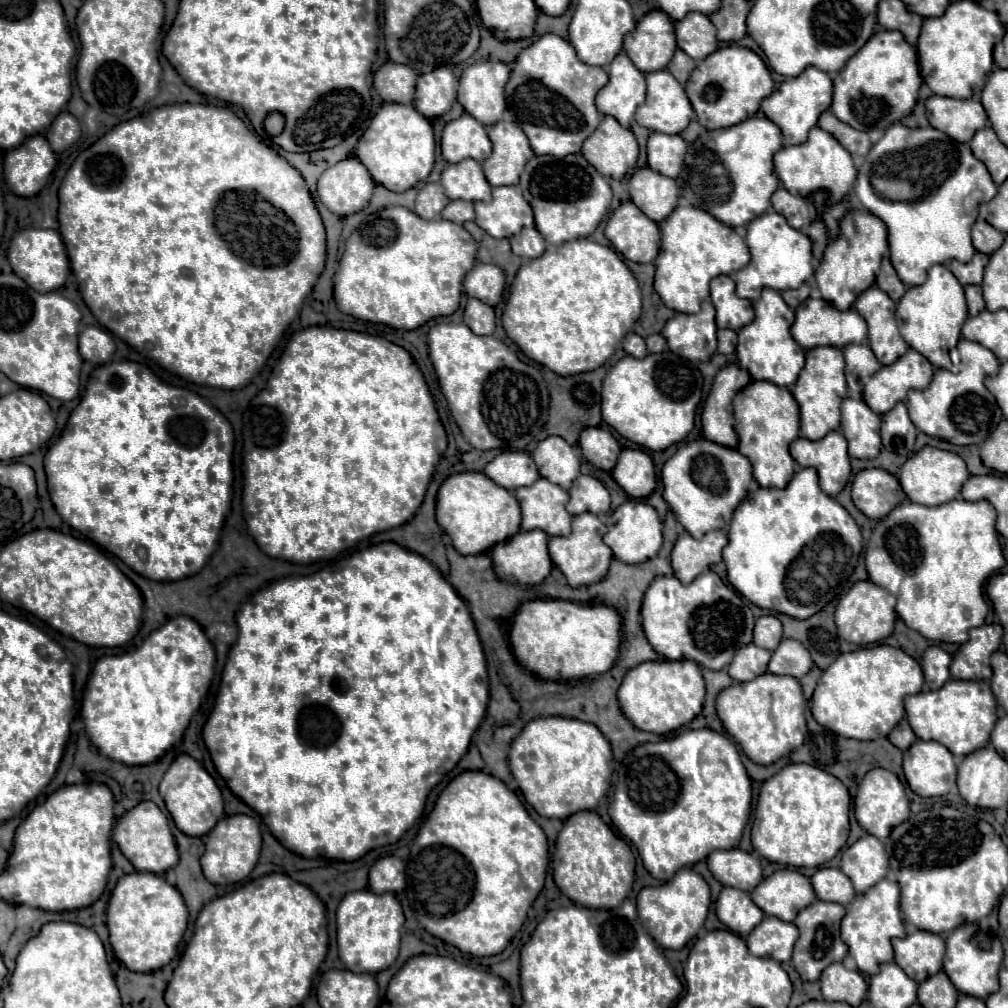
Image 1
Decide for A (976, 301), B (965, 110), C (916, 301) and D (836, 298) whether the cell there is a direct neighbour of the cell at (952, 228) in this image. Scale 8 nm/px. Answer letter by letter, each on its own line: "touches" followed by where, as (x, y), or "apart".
A: apart
B: touches (945, 133)
C: touches (926, 274)
D: touches (885, 227)

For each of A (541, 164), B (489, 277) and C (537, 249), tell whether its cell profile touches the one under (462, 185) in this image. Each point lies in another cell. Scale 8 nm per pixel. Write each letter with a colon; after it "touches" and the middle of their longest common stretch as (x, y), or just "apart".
A: apart
B: apart
C: apart

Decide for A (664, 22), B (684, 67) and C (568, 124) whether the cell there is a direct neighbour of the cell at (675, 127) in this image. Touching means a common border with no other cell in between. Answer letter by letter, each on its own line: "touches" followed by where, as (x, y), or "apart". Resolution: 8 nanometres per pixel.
A: touches (655, 71)
B: touches (674, 77)
C: apart

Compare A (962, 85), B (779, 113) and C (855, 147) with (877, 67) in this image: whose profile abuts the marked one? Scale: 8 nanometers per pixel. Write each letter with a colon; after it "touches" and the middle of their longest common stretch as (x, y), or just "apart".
A: touches (918, 64)
B: touches (832, 92)
C: touches (846, 123)

